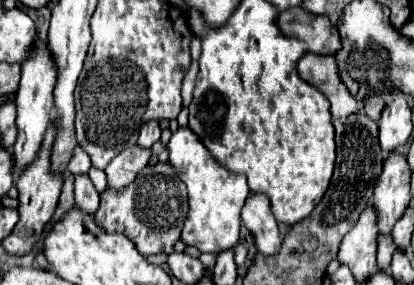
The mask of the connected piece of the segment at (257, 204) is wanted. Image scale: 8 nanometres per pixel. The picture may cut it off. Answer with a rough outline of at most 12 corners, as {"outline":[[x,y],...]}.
{"outline":[[249,194],[241,220],[257,250],[273,256],[281,234],[265,194]]}

